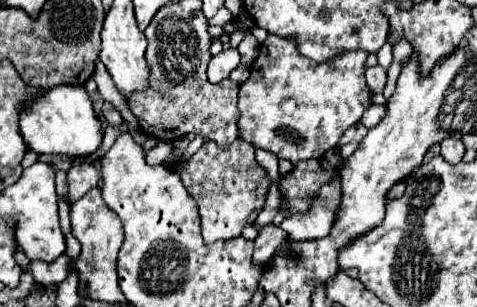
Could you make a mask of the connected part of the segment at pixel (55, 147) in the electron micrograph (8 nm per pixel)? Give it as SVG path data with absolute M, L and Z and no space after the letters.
M56 87L44 91L44 95L26 105L20 115L20 131L26 145L36 153L50 155L70 155L70 157L88 157L102 147L102 123L94 113L92 99L86 89L80 87Z

